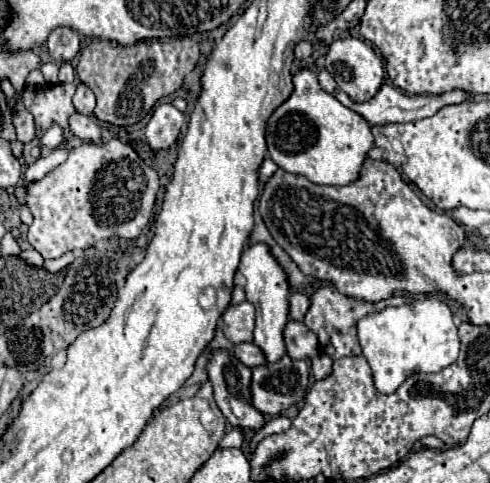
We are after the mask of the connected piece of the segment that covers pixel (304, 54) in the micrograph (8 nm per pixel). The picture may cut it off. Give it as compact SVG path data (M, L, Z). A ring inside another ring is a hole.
M309 40L299 42L297 48L295 48L295 56L297 56L297 58L303 58L303 60L309 60L309 58L313 56L313 52L315 52L315 46L313 46L313 42L309 42Z

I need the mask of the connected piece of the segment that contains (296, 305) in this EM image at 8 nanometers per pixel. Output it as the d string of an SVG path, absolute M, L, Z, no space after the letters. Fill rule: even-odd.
M291 292L291 298L289 298L289 308L291 308L291 318L293 320L303 320L303 316L305 316L305 312L309 310L309 306L311 306L311 300L309 300L309 296L305 296L305 294L301 294L301 292Z

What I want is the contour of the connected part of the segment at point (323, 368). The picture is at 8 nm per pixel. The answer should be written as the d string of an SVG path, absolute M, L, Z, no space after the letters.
M323 352L317 354L317 356L313 356L311 358L311 372L313 372L315 380L323 380L325 376L329 376L331 364L333 364L333 360L327 354L323 354Z

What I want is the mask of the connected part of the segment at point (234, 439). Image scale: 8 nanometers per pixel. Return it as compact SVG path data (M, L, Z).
M239 430L239 432L227 432L219 446L229 448L229 446L243 446L243 444L245 444L245 434L243 434L243 430Z

